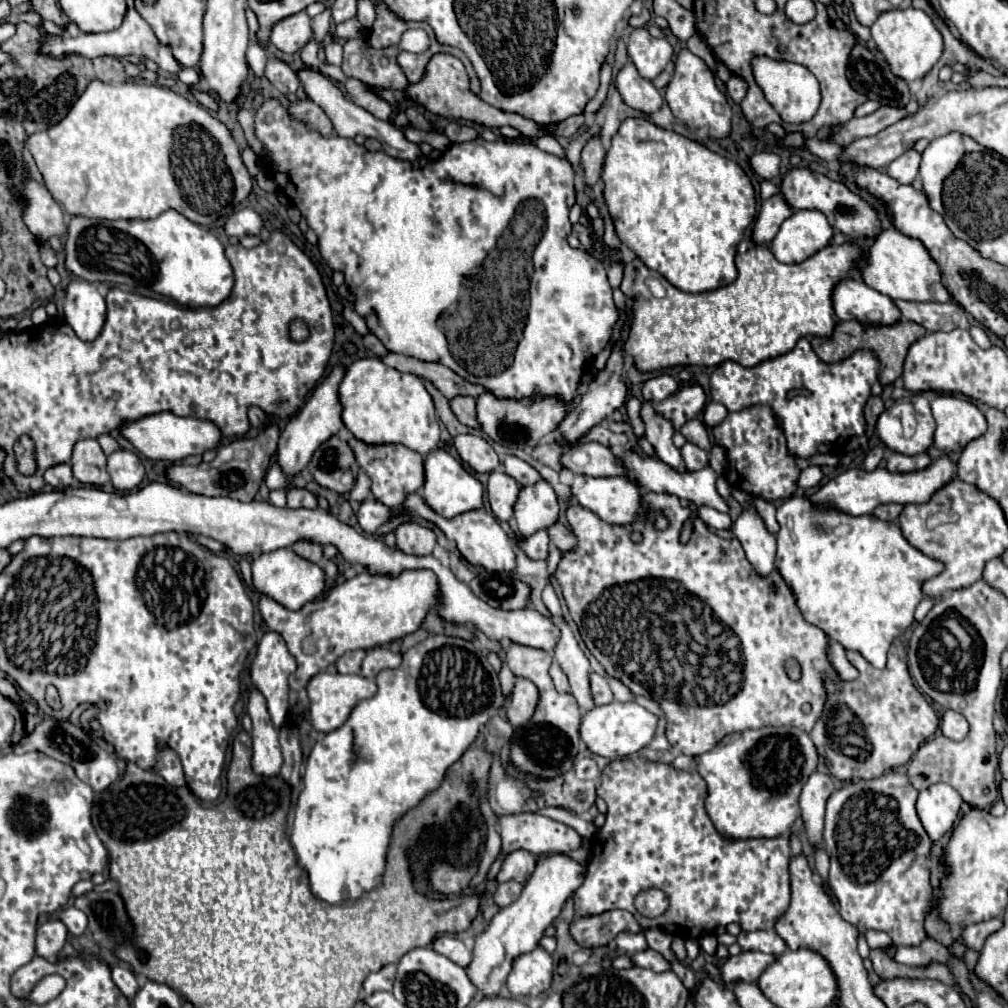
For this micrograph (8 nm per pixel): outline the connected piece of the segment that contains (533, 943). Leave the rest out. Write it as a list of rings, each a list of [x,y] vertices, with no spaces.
[[[546,854],[536,862],[536,870],[532,878],[524,884],[520,898],[514,904],[502,908],[492,918],[488,928],[482,934],[478,934],[474,940],[474,948],[472,948],[474,958],[466,968],[466,972],[470,980],[476,984],[478,994],[486,998],[494,998],[500,994],[512,970],[514,960],[526,952],[532,952],[538,946],[540,938],[544,936],[544,930],[558,918],[566,898],[572,896],[574,890],[582,884],[584,874],[586,868],[576,864],[564,854]]]

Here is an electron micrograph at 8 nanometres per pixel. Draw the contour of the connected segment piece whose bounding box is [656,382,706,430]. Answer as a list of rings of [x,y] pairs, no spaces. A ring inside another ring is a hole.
[[[690,384],[688,388],[678,390],[676,394],[672,394],[670,398],[662,400],[656,410],[664,416],[670,418],[674,422],[674,428],[680,430],[680,426],[690,420],[696,418],[700,414],[700,410],[706,404],[706,392],[702,388],[702,384]]]

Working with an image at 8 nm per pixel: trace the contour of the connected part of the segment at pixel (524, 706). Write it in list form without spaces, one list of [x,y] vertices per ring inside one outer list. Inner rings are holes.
[[[516,678],[512,690],[512,702],[508,706],[508,720],[512,726],[524,726],[530,716],[534,716],[534,708],[538,706],[538,688],[530,680]]]

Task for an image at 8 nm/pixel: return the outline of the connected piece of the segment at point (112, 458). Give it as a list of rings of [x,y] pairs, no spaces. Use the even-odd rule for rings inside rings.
[[[116,450],[108,456],[108,474],[116,490],[132,490],[144,478],[144,464],[132,450]]]

